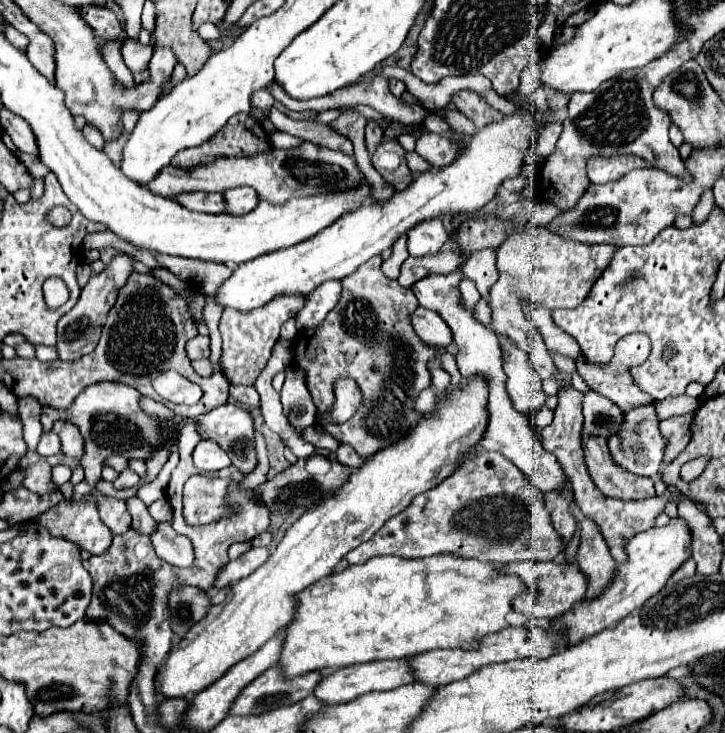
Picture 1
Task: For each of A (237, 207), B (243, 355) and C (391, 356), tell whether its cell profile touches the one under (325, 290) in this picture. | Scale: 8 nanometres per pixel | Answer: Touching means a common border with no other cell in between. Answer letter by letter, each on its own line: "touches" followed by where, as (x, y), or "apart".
A: apart
B: touches (303, 306)
C: touches (328, 312)

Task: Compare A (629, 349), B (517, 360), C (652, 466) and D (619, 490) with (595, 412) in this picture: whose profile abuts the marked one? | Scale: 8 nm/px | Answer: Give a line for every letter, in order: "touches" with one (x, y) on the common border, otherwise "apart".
A: touches (609, 400)
B: apart
C: touches (622, 424)
D: touches (595, 436)

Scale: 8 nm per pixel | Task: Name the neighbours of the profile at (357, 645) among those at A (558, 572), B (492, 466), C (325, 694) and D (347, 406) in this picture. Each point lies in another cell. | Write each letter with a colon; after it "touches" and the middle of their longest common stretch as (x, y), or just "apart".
A: touches (518, 596)
B: touches (429, 556)
C: touches (367, 662)
D: apart

